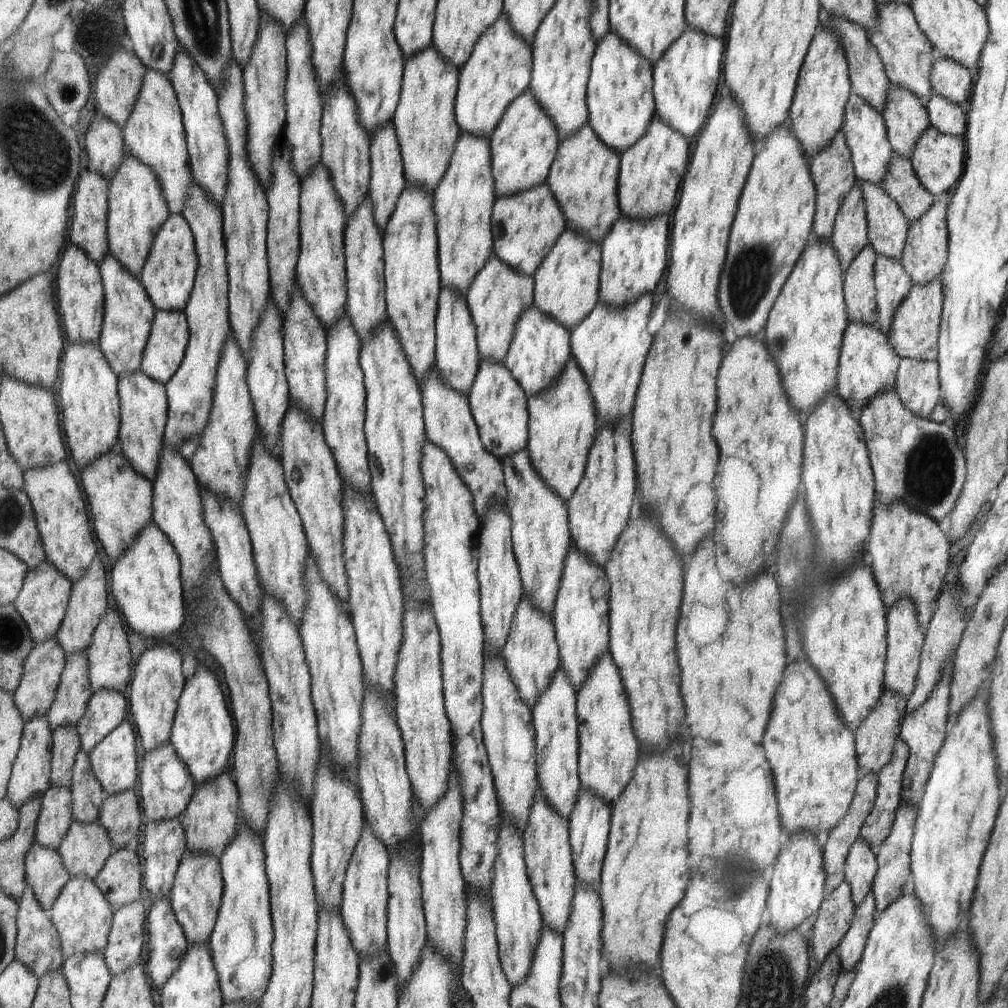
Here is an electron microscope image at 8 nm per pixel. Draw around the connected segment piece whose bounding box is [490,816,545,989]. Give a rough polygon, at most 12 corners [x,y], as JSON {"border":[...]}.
{"border":[[502,816],[490,892],[513,989],[534,966],[544,922],[524,838]]}

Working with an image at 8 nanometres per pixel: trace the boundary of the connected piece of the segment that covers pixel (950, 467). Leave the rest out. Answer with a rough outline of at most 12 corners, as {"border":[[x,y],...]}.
{"border":[[893,389],[856,419],[878,502],[938,523],[966,473],[954,426]]}

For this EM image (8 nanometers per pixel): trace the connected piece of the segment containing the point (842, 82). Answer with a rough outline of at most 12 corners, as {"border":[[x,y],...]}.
{"border":[[830,28],[801,63],[788,130],[807,158],[840,130],[850,93]]}

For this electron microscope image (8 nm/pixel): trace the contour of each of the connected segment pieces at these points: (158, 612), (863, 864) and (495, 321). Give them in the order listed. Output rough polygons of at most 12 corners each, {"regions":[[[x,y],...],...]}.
{"regions":[[[155,522],[111,571],[140,638],[187,620],[182,564]],[[861,839],[849,847],[842,869],[852,903],[872,888],[874,851]],[[492,254],[466,296],[481,360],[504,364],[533,276]]]}

